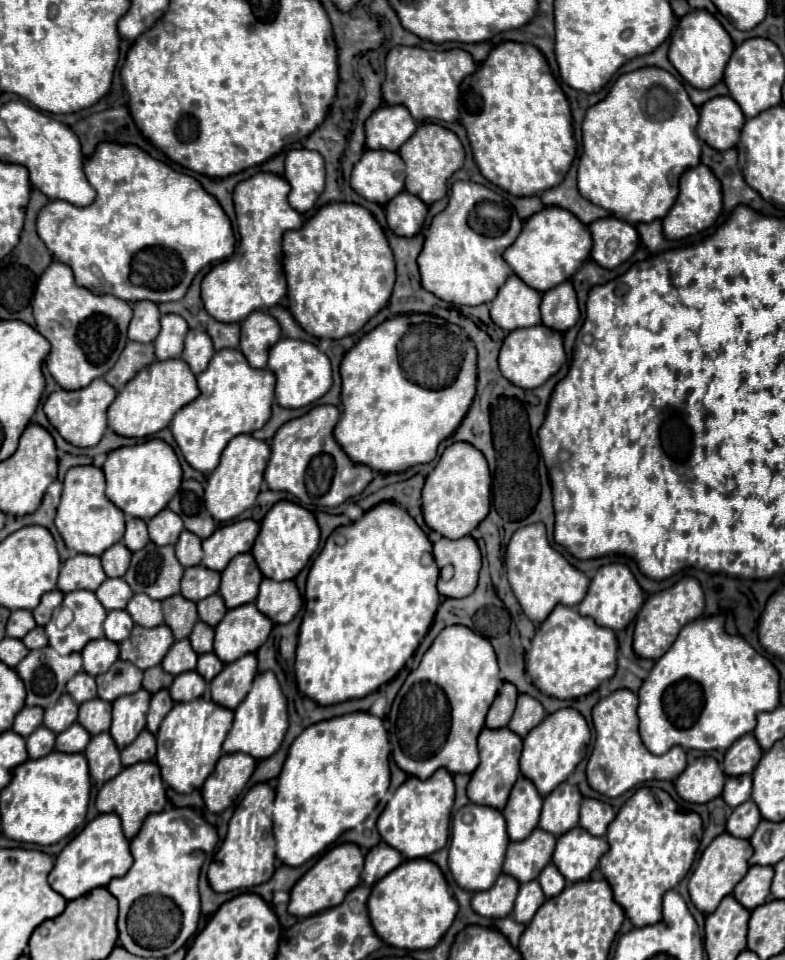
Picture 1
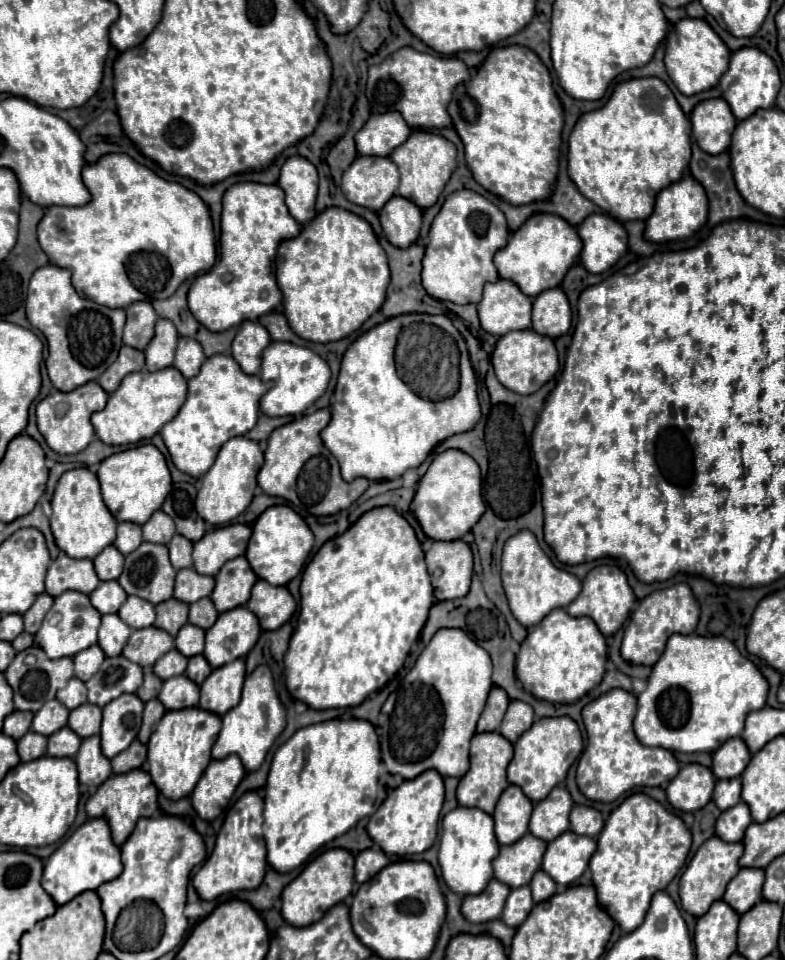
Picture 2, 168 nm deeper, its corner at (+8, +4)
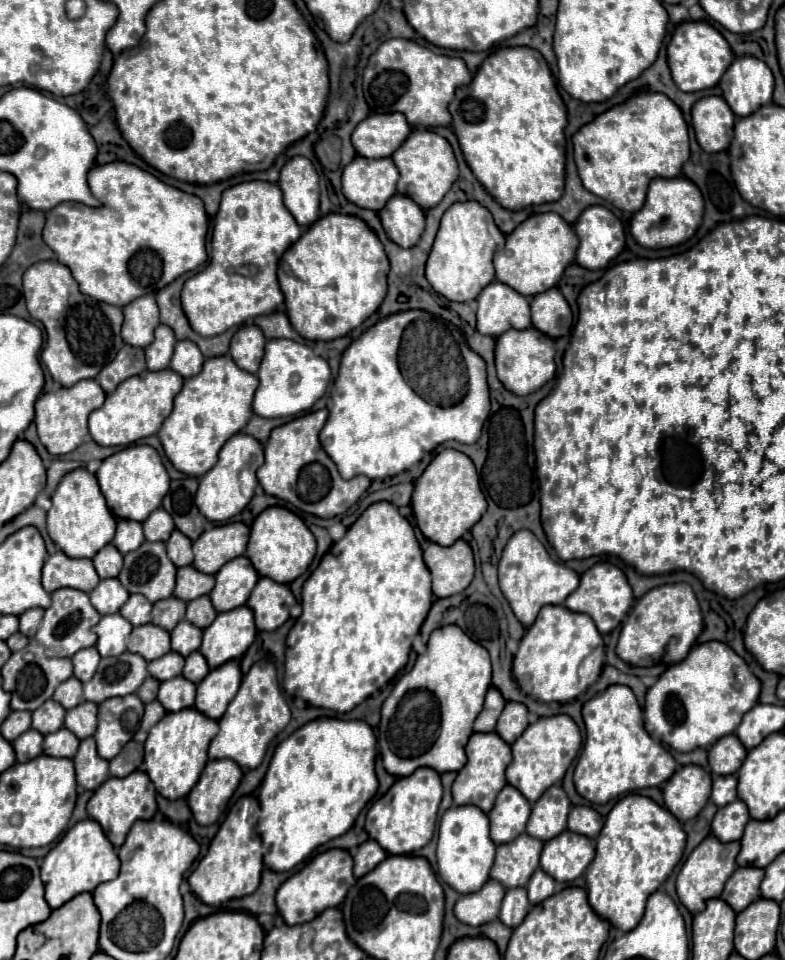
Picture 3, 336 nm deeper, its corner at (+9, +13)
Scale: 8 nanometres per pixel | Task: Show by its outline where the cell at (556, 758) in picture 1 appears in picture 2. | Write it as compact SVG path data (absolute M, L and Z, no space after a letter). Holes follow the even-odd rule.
M543 717L537 719L515 743L515 757L511 759L507 767L507 777L509 783L519 785L531 801L541 801L547 797L547 793L565 781L565 775L573 761L581 755L583 751L583 737L577 727L577 723L571 717Z

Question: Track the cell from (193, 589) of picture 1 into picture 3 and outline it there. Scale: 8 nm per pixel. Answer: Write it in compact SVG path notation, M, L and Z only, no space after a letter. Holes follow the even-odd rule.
M194 566L178 568L176 590L174 590L176 598L190 602L190 600L196 600L196 598L208 594L212 588L214 588L214 576L202 574Z

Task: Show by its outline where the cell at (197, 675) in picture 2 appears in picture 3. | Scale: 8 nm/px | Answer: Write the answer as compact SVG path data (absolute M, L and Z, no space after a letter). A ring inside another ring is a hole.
M192 652L186 658L186 666L184 666L182 676L188 678L190 682L194 682L194 684L200 684L206 678L206 672L210 672L210 668L208 668L204 656L200 652Z

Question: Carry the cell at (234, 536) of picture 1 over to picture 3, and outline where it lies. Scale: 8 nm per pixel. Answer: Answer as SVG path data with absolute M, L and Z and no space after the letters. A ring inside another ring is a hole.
M242 522L222 524L206 530L194 542L194 568L204 574L216 574L226 562L246 552L250 530Z

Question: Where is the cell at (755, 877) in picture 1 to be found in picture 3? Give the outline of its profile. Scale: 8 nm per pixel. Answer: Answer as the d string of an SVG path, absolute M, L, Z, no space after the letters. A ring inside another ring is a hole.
M754 866L738 868L728 878L720 898L726 900L726 904L730 904L734 912L742 912L742 908L750 906L754 900L760 898L758 888L762 882L762 872L764 872L762 868L754 868Z

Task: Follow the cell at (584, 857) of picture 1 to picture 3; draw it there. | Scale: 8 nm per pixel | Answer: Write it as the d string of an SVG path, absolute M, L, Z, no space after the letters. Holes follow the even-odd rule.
M566 830L562 832L562 836L556 836L554 840L548 840L544 844L540 868L556 882L572 882L586 870L592 858L594 858L592 840Z

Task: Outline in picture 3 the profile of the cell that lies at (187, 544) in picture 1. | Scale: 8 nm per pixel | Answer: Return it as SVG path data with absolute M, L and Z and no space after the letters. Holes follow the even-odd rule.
M174 530L172 536L170 536L170 540L166 542L166 548L168 548L170 560L172 560L178 568L192 564L192 560L194 560L192 542L190 542L190 538L186 538L182 532Z

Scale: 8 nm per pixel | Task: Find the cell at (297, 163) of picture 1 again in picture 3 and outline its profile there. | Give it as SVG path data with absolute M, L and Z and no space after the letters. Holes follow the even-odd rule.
M296 156L288 160L280 172L278 186L284 194L284 206L302 228L308 228L318 220L320 216L318 174L308 158Z

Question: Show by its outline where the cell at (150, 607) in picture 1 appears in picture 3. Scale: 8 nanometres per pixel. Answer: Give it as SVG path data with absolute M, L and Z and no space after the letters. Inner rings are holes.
M130 596L128 602L122 606L122 616L132 624L132 626L142 626L150 622L150 612L152 604L144 596Z

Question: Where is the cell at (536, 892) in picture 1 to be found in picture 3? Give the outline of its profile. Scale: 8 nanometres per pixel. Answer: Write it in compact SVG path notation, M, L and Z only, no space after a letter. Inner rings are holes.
M524 888L506 890L506 896L500 908L500 922L504 922L508 928L516 928L518 924L522 924L528 910L530 910L530 902Z

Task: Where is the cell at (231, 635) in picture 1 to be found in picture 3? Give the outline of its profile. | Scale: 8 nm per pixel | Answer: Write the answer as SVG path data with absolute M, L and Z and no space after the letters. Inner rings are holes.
M234 608L230 612L220 612L210 628L204 630L200 652L206 658L208 666L214 670L230 660L238 662L254 638L256 628L250 608Z

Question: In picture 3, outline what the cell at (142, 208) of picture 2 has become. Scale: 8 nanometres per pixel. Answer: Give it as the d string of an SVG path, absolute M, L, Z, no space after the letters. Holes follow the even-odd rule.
M126 162L94 166L88 174L88 184L92 194L102 202L100 208L64 202L46 214L44 226L44 242L52 248L58 262L70 268L82 288L82 294L122 308L138 296L156 294L184 272L190 272L206 262L208 214L198 196L172 188L154 178L150 172Z

